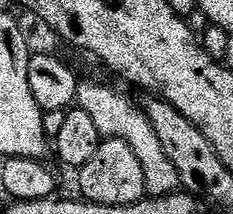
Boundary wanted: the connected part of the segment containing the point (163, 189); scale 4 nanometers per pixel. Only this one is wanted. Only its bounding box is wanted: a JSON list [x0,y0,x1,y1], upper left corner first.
[76,82,180,197]

